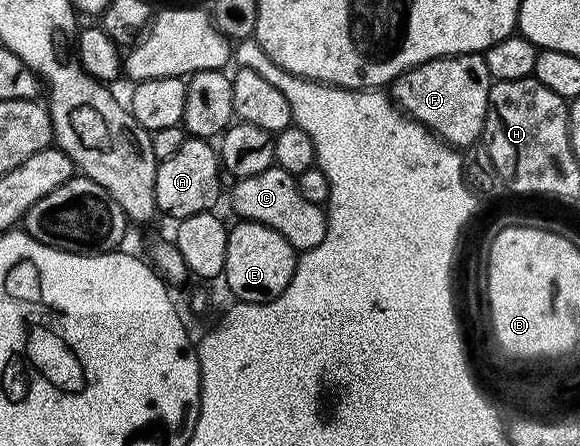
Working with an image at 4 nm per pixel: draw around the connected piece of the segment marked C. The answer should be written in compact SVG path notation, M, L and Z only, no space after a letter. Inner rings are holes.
M272 165L269 169L265 169L265 173L253 173L253 177L235 179L233 185L235 188L231 191L231 207L239 214L240 220L269 225L269 229L277 229L277 233L281 233L281 237L285 237L285 241L289 241L289 245L293 245L293 249L297 253L313 249L317 245L321 245L321 241L325 241L326 210L313 205L313 201L307 200L301 194L296 176L285 173L285 169Z

